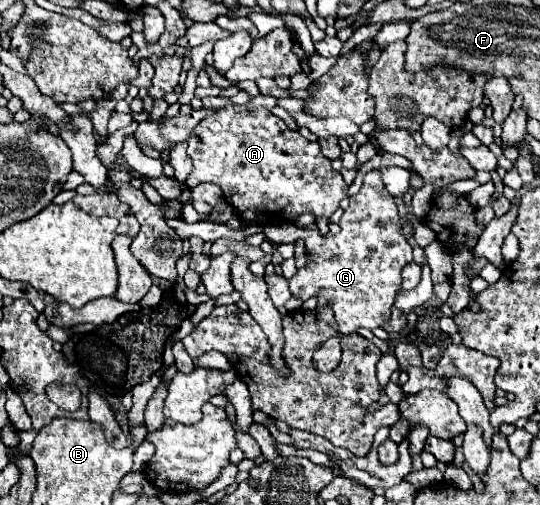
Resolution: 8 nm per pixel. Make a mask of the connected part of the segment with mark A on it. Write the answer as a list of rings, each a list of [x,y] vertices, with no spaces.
[[[227,105],[213,115],[205,117],[187,139],[187,155],[193,161],[193,171],[185,185],[189,189],[199,183],[215,183],[223,189],[229,205],[237,211],[239,219],[245,223],[283,223],[295,221],[301,213],[311,211],[315,217],[331,217],[337,211],[343,197],[347,197],[347,183],[341,173],[331,167],[331,161],[321,155],[319,143],[307,141],[299,131],[291,131],[279,117],[271,115],[269,109],[249,109],[247,105]]]

